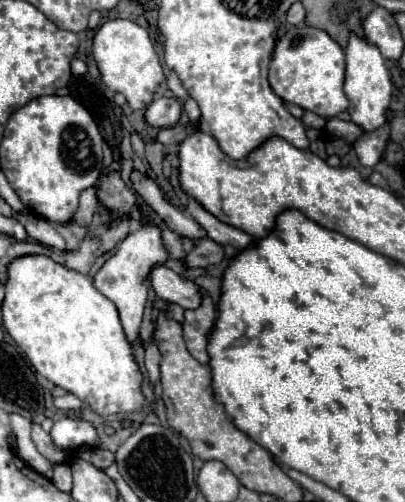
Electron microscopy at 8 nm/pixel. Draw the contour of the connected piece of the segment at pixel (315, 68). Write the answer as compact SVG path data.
M306 24L288 30L274 48L268 74L270 88L288 104L296 104L322 118L336 116L348 108L344 96L344 50L324 32Z

